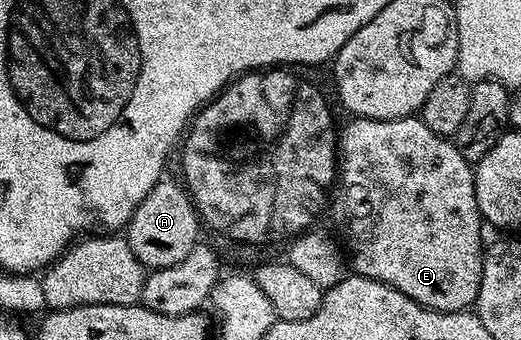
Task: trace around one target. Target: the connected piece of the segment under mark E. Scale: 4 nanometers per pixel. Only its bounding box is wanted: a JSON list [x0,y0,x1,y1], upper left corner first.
[331,115,483,313]

